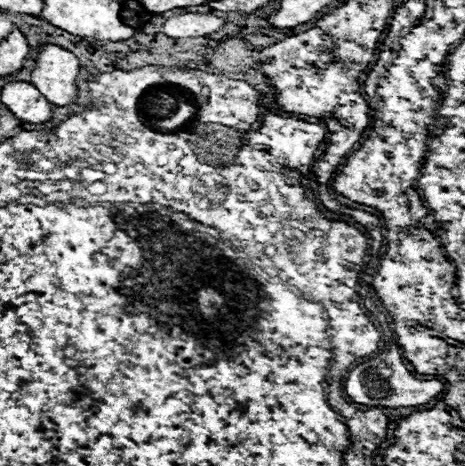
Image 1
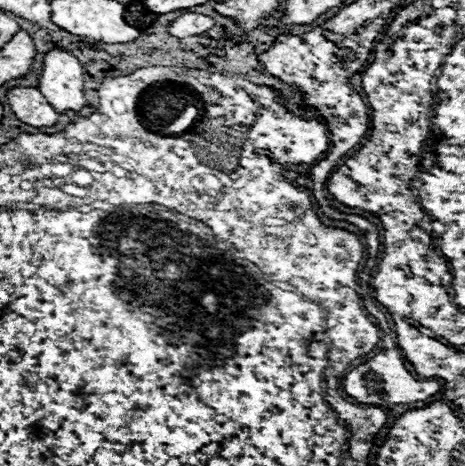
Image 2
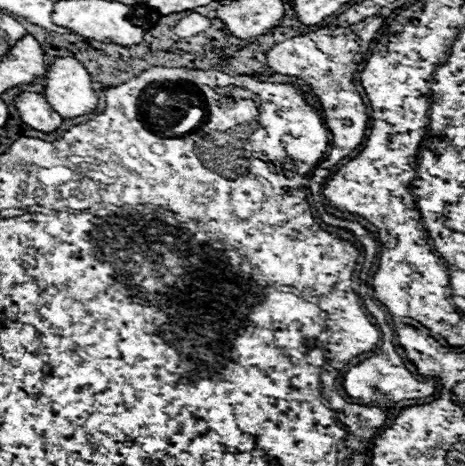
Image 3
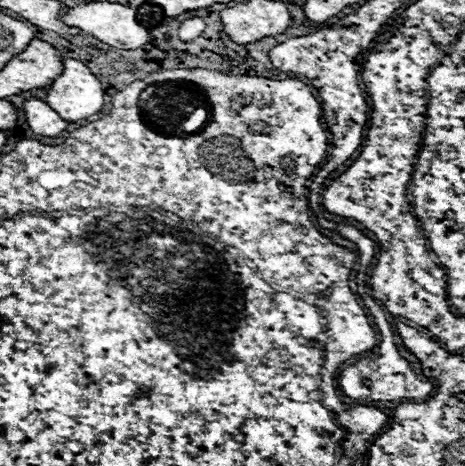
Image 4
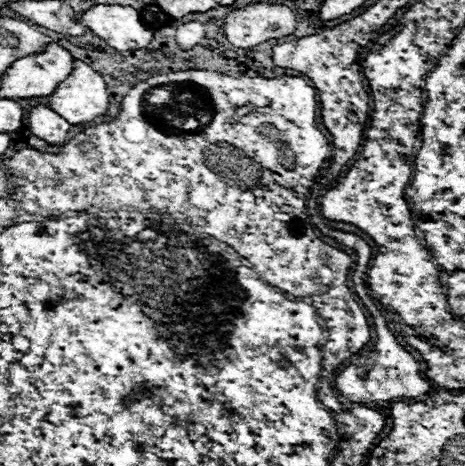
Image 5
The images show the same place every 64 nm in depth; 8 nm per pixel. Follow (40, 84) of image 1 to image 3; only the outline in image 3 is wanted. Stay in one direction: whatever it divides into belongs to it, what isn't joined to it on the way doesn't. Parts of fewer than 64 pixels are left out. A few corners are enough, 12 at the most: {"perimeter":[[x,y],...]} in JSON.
{"perimeter":[[56,58],[44,98],[62,118],[98,106],[98,92],[76,58]]}

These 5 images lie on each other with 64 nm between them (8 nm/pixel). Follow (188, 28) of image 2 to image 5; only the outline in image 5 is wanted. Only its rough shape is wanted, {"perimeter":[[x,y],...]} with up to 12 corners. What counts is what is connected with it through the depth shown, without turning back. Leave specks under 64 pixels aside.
{"perimeter":[[200,22],[182,24],[176,32],[176,44],[192,50],[206,36]]}

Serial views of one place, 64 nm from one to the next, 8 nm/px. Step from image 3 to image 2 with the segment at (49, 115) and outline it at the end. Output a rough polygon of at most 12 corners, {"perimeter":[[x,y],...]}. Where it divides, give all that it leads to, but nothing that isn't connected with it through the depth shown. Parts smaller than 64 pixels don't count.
{"perimeter":[[16,86],[8,104],[18,120],[42,128],[58,122],[58,112],[38,88]]}

